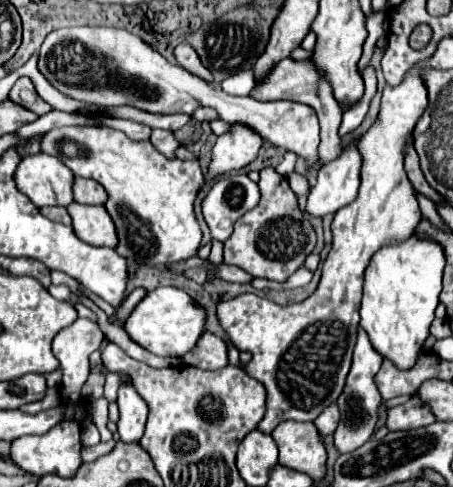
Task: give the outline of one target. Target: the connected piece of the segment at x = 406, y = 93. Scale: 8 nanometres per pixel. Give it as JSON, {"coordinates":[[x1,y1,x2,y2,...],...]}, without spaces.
{"coordinates":[[416,66,400,86,386,84,382,90,382,106,374,126,356,142,358,152,362,154,362,184,358,198,336,212,332,222,332,250,324,260,322,278,312,296,304,302,280,306,268,298,258,294,240,294,230,300,222,300,218,304,218,318,230,340,240,352,250,352,252,360,244,366,246,374,256,378,266,388,266,414,262,422,256,426,260,432,270,434,280,422,296,420,310,422,314,420,326,406,338,400,342,394,350,364,352,350,358,336,360,322,360,300,362,300,362,284,364,272,370,264,370,258,380,250,380,246,388,246,392,242,402,242,412,236,420,216,420,208,416,202,416,192,404,172,404,146,412,140,412,128,416,120,428,106,426,88,420,80,420,68]]}

